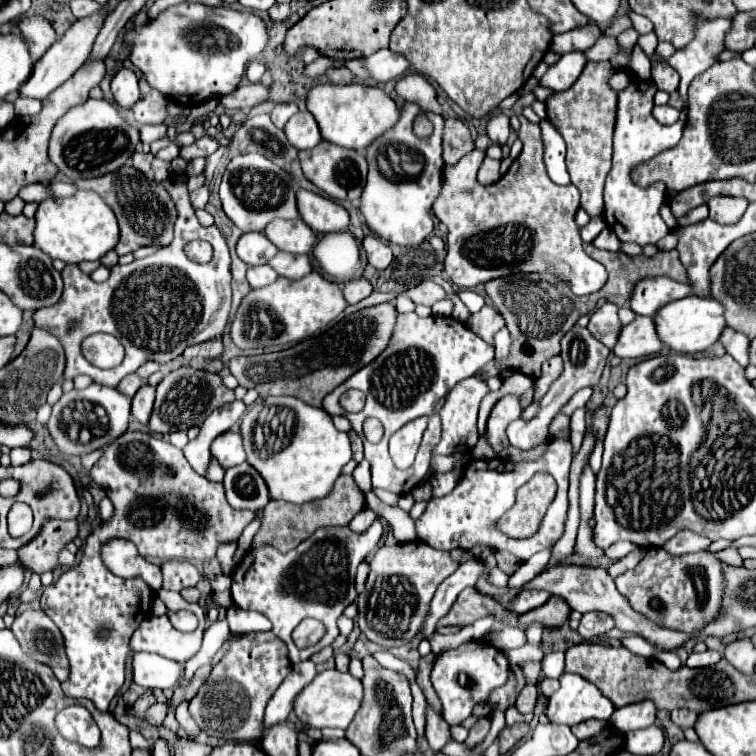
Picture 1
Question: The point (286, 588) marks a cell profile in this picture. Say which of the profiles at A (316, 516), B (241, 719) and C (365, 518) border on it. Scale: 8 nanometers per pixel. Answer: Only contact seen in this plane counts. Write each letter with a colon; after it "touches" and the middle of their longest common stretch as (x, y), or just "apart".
A: touches (300, 541)
B: touches (285, 645)
C: touches (365, 528)

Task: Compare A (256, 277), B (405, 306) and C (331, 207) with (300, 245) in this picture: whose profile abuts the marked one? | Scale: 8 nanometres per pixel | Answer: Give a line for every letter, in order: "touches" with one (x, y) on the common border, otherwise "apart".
A: apart
B: apart
C: touches (308, 225)

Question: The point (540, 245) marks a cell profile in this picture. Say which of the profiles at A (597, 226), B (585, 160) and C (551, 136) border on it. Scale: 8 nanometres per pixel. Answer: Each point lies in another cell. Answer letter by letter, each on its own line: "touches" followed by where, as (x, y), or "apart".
A: touches (580, 236)
B: touches (578, 192)
C: touches (544, 161)

